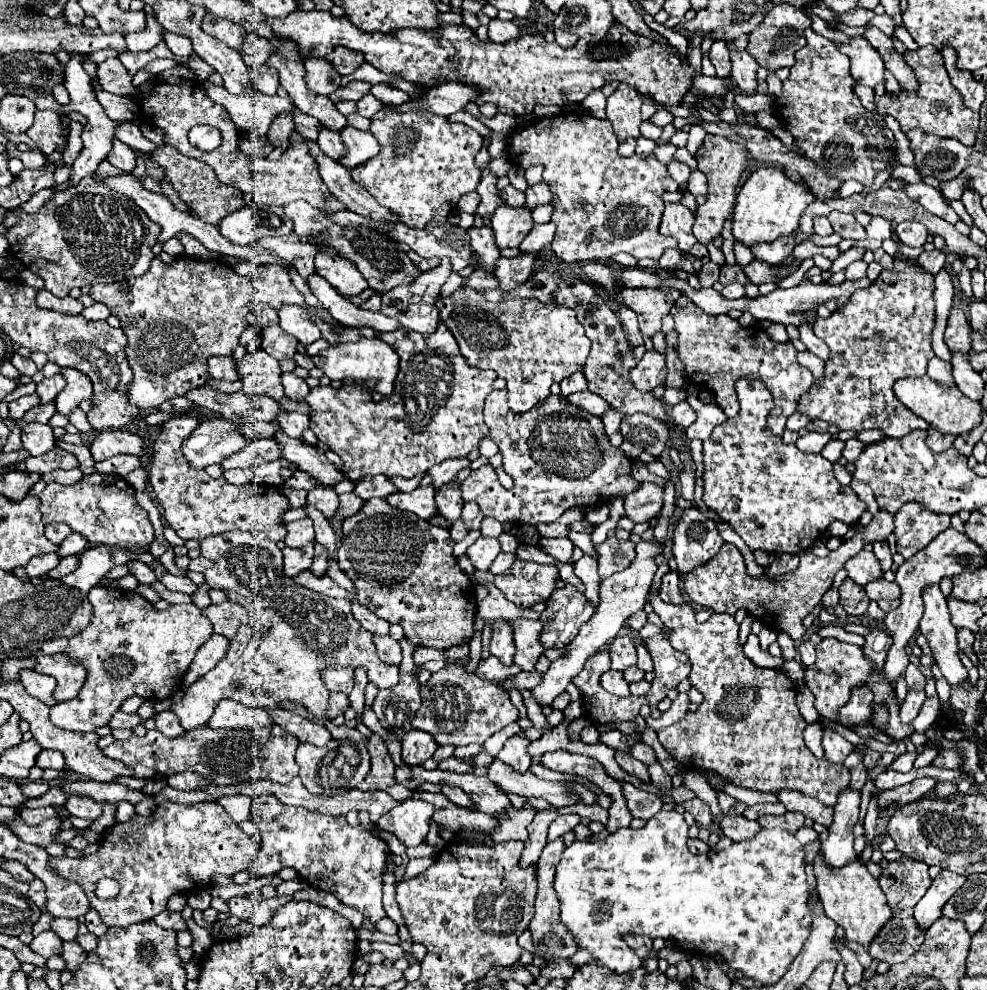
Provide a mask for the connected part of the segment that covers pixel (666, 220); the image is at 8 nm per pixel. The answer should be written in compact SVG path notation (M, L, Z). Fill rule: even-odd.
M666 204L666 210L662 214L662 224L660 224L660 234L676 238L678 248L682 252L690 252L690 248L696 244L692 234L692 224L694 224L694 214L686 206Z

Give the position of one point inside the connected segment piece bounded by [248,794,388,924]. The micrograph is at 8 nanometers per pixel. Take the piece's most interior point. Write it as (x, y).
(327, 852)

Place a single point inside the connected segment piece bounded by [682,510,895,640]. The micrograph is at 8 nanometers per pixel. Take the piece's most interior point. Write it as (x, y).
(781, 603)

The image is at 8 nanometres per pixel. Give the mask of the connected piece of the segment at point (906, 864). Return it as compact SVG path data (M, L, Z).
M902 856L900 860L890 862L882 870L878 882L880 882L884 894L888 896L888 904L892 908L892 918L886 922L886 928L882 928L882 932L878 932L878 938L874 938L870 942L868 954L874 960L880 960L880 962L886 962L892 966L892 964L906 962L922 946L924 930L918 928L918 922L914 920L914 906L930 888L932 878L928 876L928 864L926 862L918 862L918 860L910 860L910 858Z

